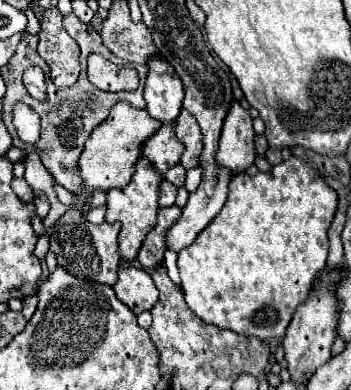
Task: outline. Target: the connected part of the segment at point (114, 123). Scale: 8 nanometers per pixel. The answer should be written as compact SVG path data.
M116 102L112 106L108 120L104 120L104 124L96 126L92 130L92 136L84 144L84 152L78 160L78 170L80 170L84 190L74 194L74 206L76 208L86 206L92 200L96 190L108 192L110 188L124 188L134 174L134 164L140 156L140 144L148 136L152 136L160 126L162 124L158 120L150 118L150 114L146 110L138 110L138 108L130 106L128 102Z

